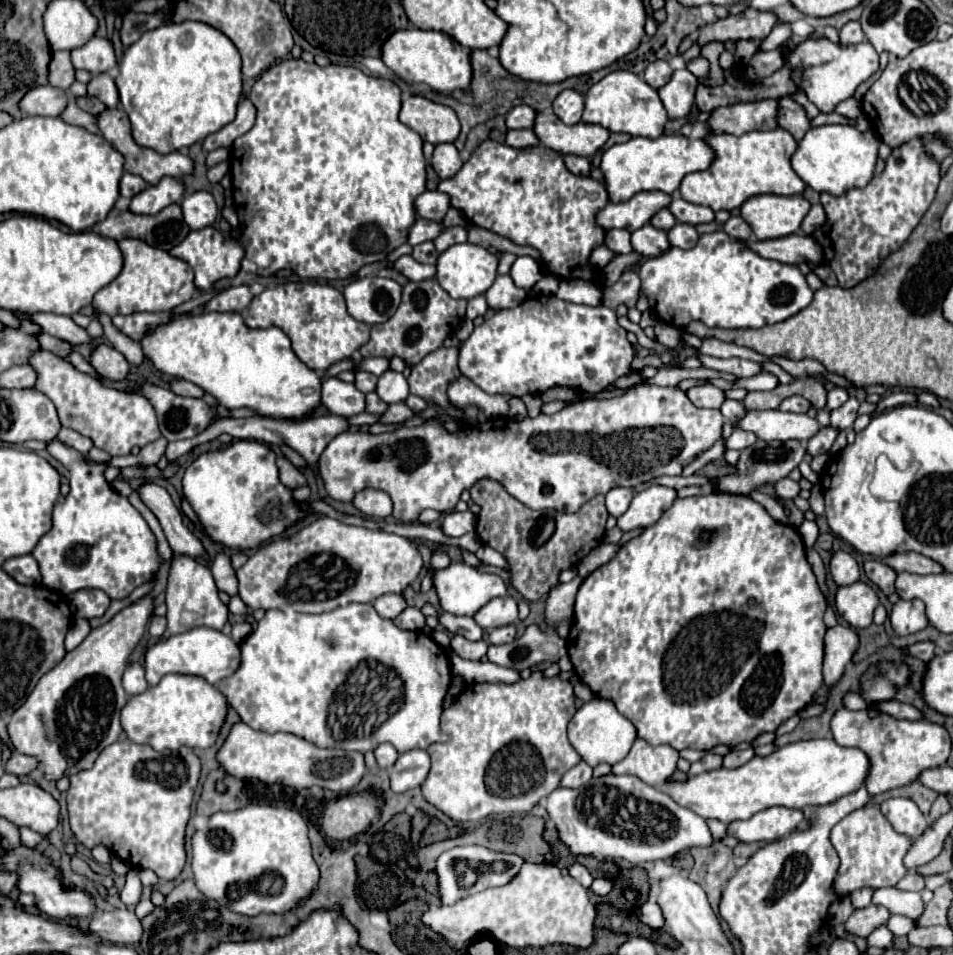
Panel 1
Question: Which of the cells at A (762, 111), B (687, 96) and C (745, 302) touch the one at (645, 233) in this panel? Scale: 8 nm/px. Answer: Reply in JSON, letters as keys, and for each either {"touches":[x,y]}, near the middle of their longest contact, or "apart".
{"A":"apart","B":"apart","C":{"touches":[659,254]}}

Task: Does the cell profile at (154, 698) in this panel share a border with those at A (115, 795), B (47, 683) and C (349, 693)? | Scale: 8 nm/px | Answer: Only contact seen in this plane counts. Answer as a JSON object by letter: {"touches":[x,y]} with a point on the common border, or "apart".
{"A":{"touches":[155,748]},"B":{"touches":[119,717]},"C":{"touches":[223,694]}}

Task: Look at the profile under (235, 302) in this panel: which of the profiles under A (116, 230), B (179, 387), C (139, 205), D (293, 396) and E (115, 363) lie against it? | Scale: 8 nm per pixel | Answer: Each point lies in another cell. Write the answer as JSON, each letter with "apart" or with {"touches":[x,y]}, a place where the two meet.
{"A":"apart","B":"apart","C":"apart","D":{"touches":[222,312]},"E":"apart"}

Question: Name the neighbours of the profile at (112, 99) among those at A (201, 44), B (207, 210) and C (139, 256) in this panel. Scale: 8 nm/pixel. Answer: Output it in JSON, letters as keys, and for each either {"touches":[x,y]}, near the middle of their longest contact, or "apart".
{"A":{"touches":[117,90]},"B":"apart","C":"apart"}

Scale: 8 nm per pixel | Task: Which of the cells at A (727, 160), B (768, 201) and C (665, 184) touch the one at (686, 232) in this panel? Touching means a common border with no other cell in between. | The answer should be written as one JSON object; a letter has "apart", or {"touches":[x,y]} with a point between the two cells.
{"A":"apart","B":"apart","C":"apart"}

